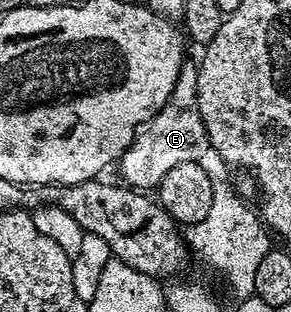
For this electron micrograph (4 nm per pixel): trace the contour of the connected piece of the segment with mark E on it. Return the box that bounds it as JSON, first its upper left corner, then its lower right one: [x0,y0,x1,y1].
[117,60,209,192]

